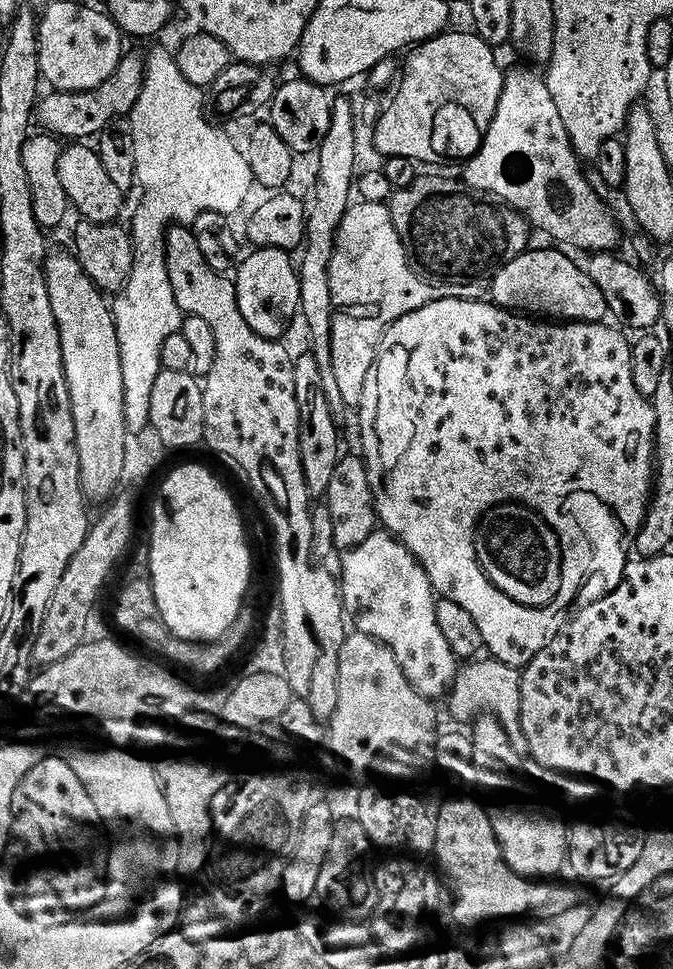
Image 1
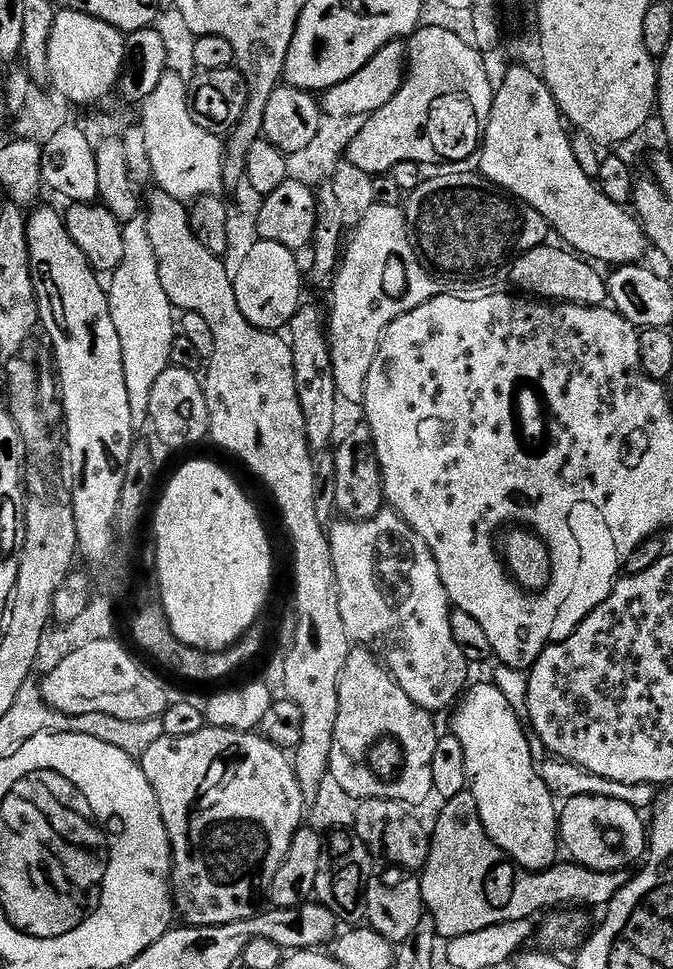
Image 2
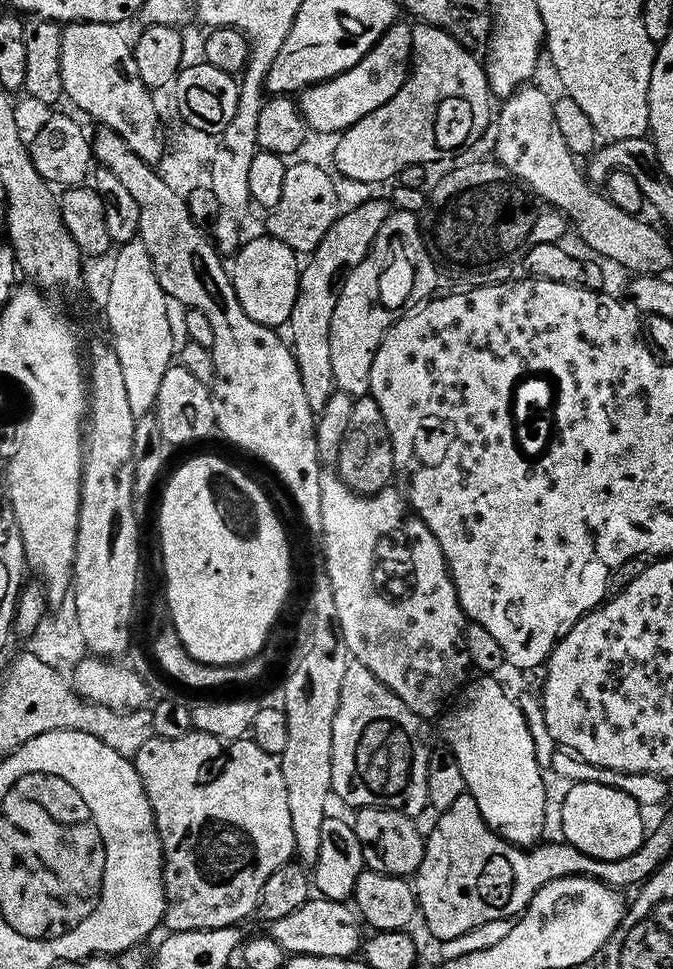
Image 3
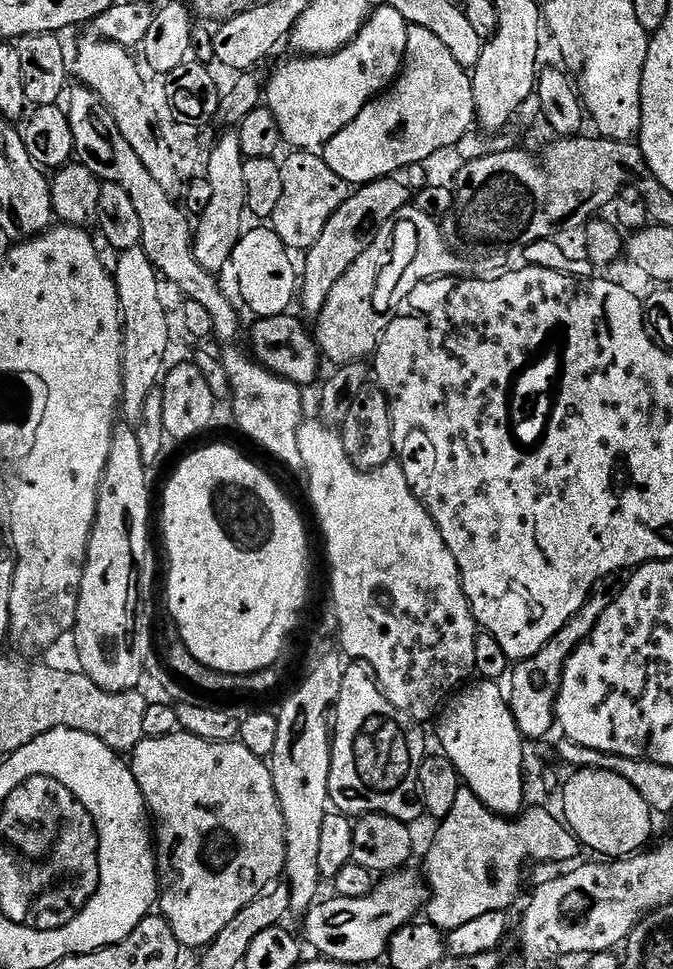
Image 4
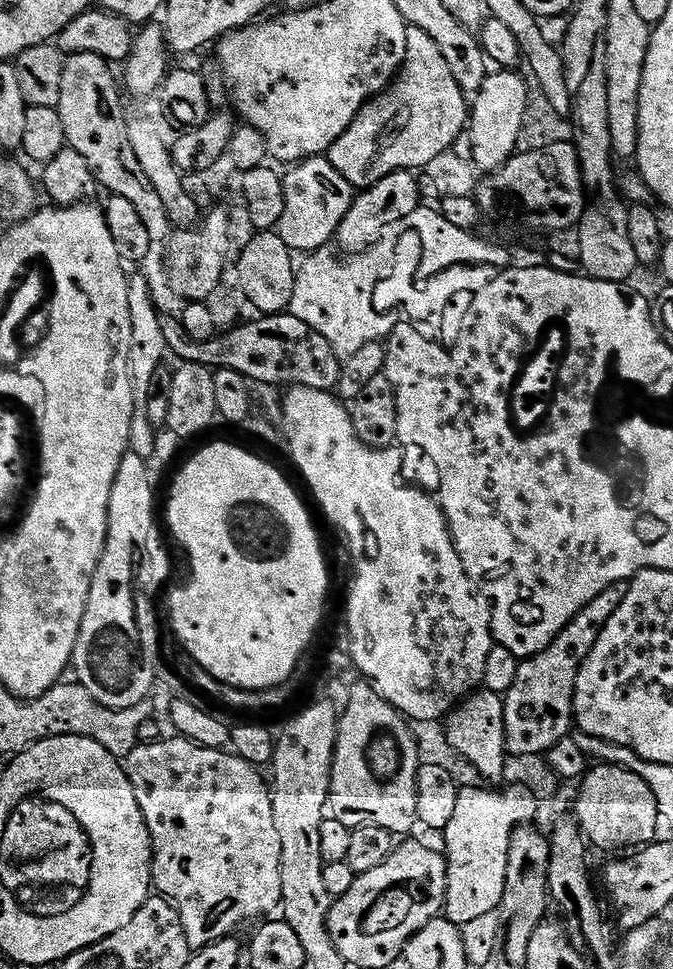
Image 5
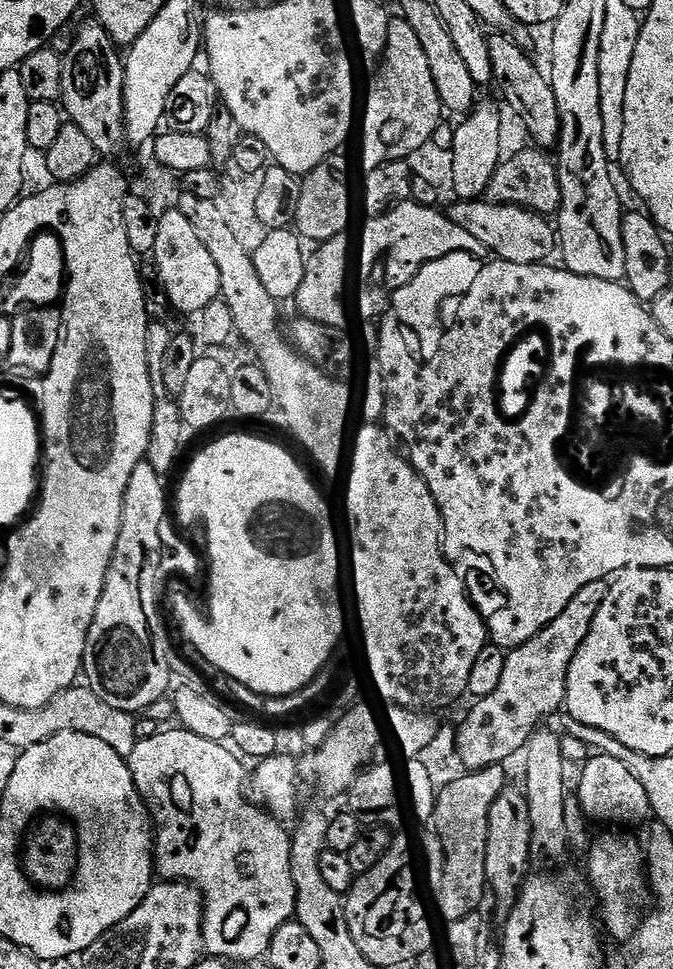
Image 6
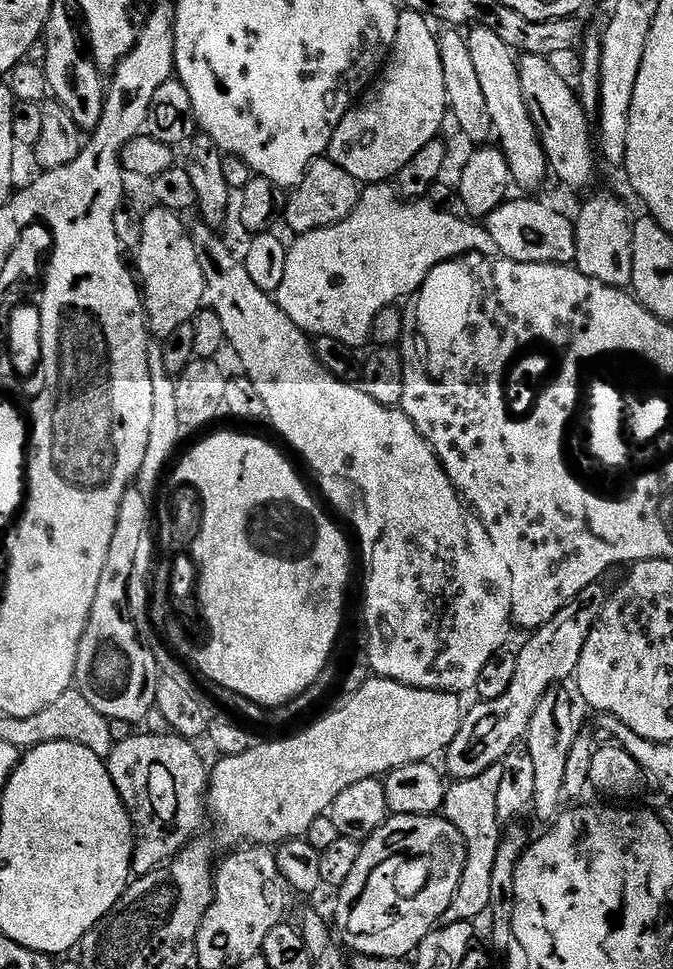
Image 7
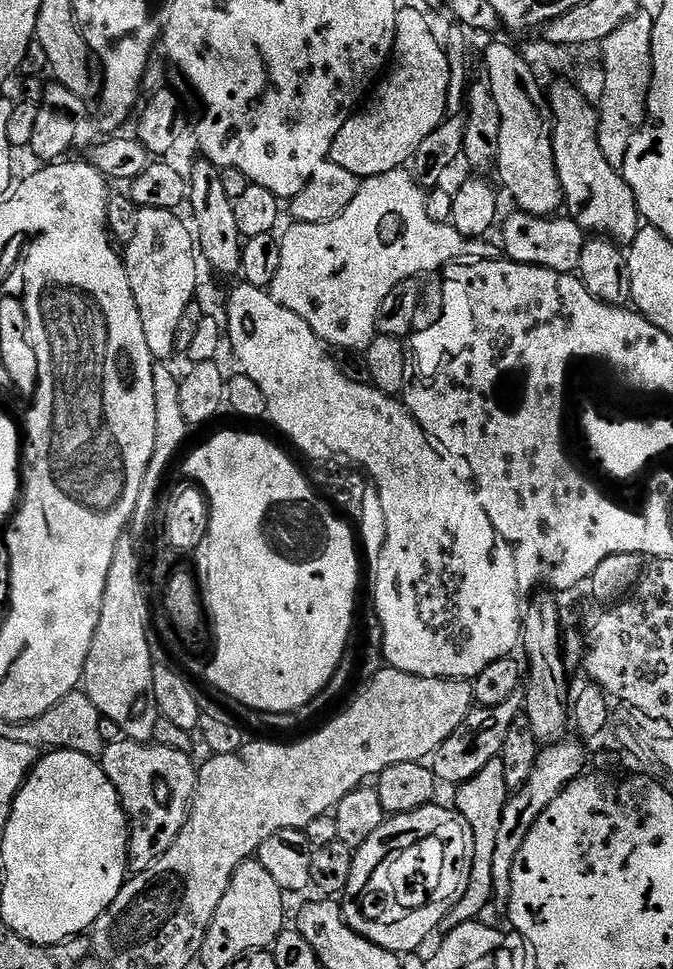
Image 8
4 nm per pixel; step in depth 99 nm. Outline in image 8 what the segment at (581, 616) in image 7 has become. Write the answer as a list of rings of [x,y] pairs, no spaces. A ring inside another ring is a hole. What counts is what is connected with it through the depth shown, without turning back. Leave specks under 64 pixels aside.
[[[518,694],[511,696],[495,708],[472,709],[463,720],[462,726],[433,753],[432,769],[437,781],[443,785],[446,783],[459,786],[482,770],[482,767],[488,765],[490,761],[497,759],[505,744],[506,736],[517,717],[521,715],[522,709],[523,697]]]

